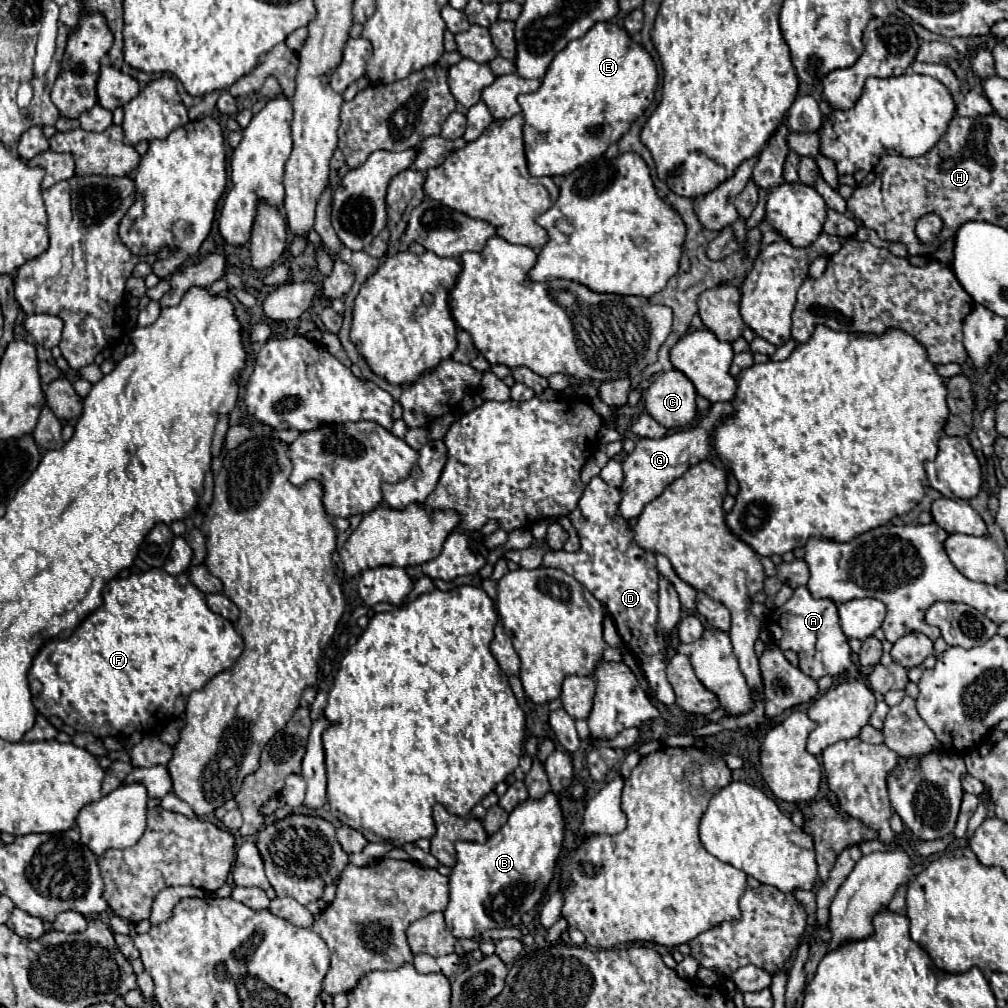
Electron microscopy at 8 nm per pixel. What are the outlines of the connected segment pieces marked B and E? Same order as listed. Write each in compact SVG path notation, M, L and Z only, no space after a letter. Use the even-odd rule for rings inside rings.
M547 793L543 799L527 799L513 809L507 823L491 835L485 843L457 841L457 863L449 875L449 905L445 909L445 927L457 939L479 939L487 929L515 927L521 923L521 915L531 911L543 897L549 881L553 879L559 851L563 841L563 817L559 801L553 793Z
M597 23L581 39L571 41L559 51L535 93L521 95L519 105L523 109L523 141L527 167L533 177L555 177L567 175L577 167L601 157L611 143L617 143L629 125L643 115L647 105L655 97L657 67L651 55L637 43L631 41L625 29L617 23Z

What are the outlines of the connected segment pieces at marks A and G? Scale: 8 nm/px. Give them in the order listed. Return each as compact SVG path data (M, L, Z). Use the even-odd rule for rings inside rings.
M797 587L793 597L777 607L767 619L767 629L771 631L773 641L781 649L791 649L799 657L799 669L811 677L821 679L823 675L839 675L851 665L851 647L847 643L847 637L843 635L839 627L837 607L831 599L813 599L807 587Z
M715 403L711 407L711 413L697 427L693 427L689 431L669 433L663 439L641 439L635 445L635 451L631 455L627 455L627 459L623 461L625 477L619 487L619 493L621 493L621 503L617 507L619 517L627 519L627 521L639 517L645 503L649 503L651 499L661 495L663 489L671 481L681 477L691 465L705 461L705 457L709 453L709 433L715 429L715 425L727 413L731 413L731 403Z

